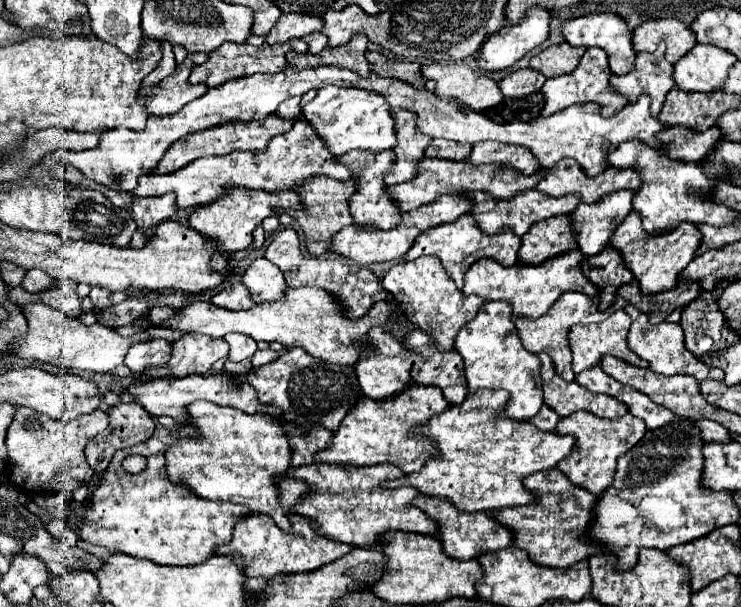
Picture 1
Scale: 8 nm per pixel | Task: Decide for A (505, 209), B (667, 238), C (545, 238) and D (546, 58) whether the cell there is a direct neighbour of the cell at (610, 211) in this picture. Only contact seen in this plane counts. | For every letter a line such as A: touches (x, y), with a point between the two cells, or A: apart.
A: touches (575, 207)
B: touches (617, 227)
C: touches (574, 229)
D: apart

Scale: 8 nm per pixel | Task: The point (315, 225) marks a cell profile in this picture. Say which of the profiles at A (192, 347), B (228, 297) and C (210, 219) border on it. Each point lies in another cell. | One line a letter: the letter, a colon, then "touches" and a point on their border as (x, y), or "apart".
A: apart
B: apart
C: touches (300, 202)

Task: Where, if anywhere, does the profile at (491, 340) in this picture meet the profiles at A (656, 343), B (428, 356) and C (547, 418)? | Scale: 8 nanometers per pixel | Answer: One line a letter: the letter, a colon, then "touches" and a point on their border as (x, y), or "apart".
A: apart
B: touches (464, 368)
C: touches (536, 412)

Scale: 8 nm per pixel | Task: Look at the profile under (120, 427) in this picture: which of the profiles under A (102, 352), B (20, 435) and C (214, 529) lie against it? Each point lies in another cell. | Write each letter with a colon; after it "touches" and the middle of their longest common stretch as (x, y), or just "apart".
A: apart
B: touches (91, 439)
C: touches (128, 446)

